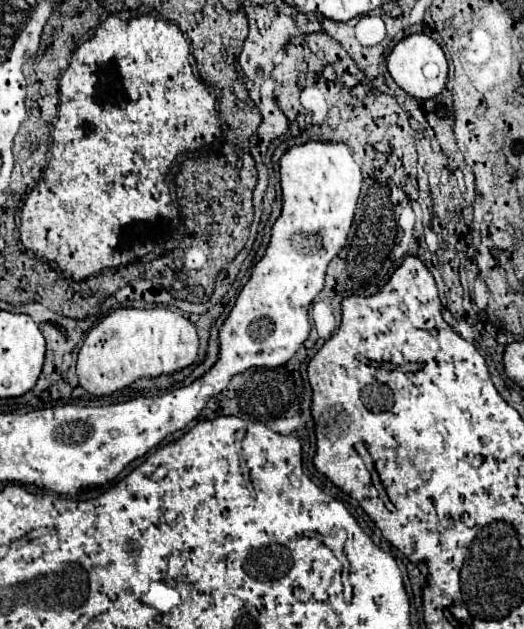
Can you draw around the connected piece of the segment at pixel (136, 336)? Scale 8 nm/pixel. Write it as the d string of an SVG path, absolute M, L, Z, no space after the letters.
M165 307L117 309L97 323L85 337L77 355L79 385L91 395L109 395L139 377L157 377L181 371L197 361L199 339L195 325Z

